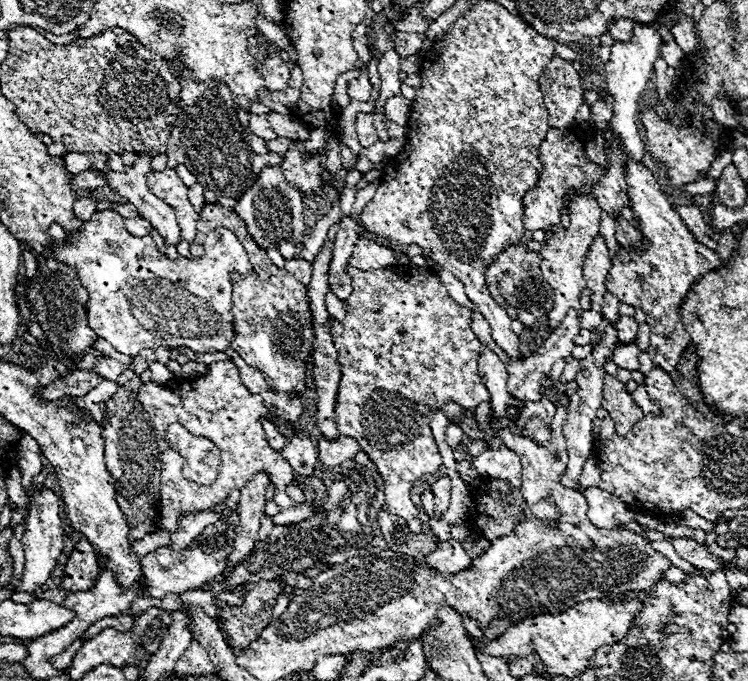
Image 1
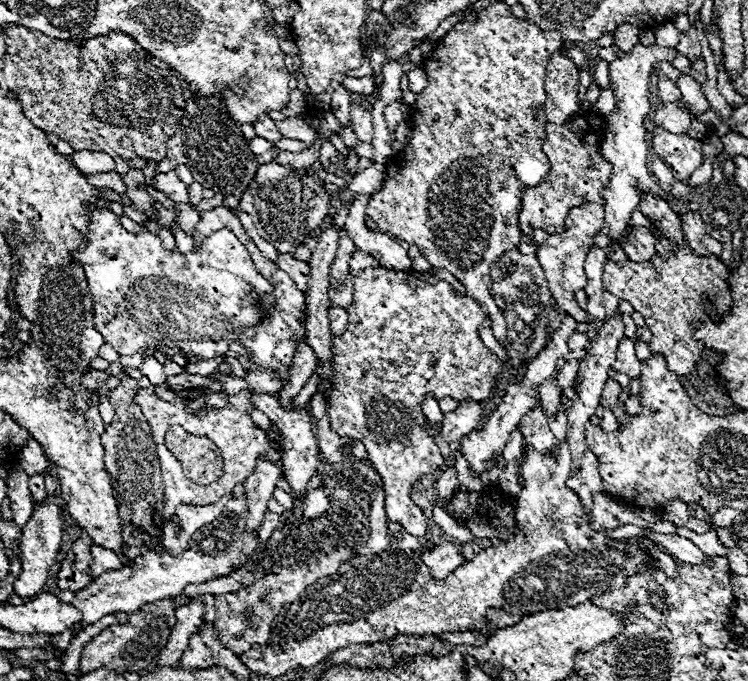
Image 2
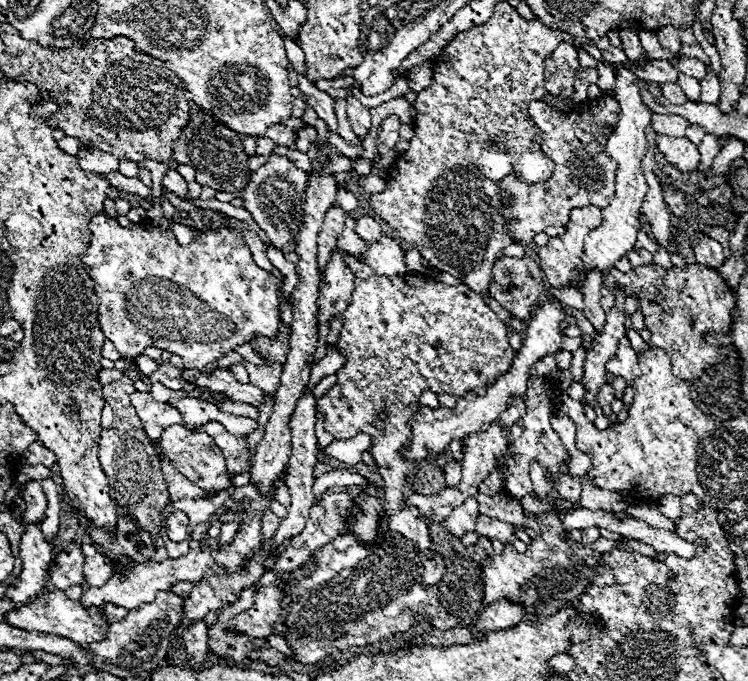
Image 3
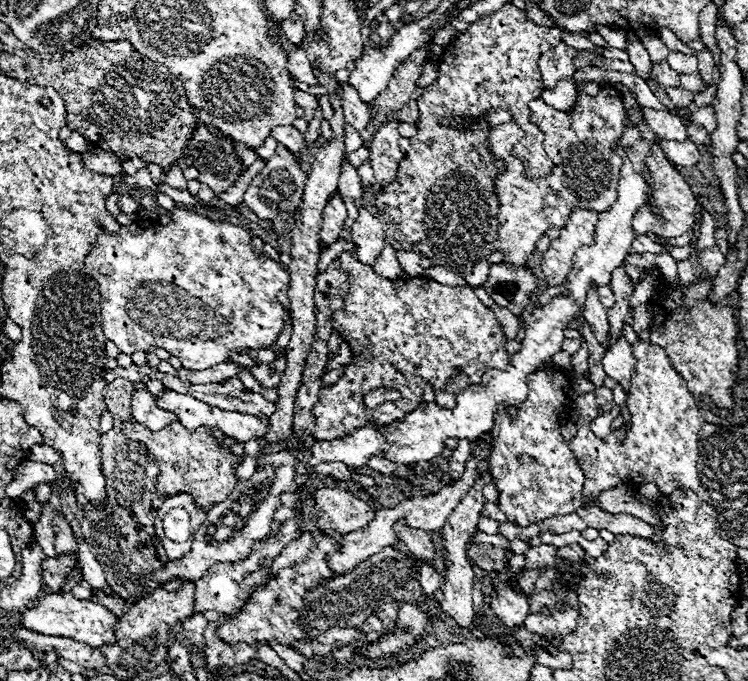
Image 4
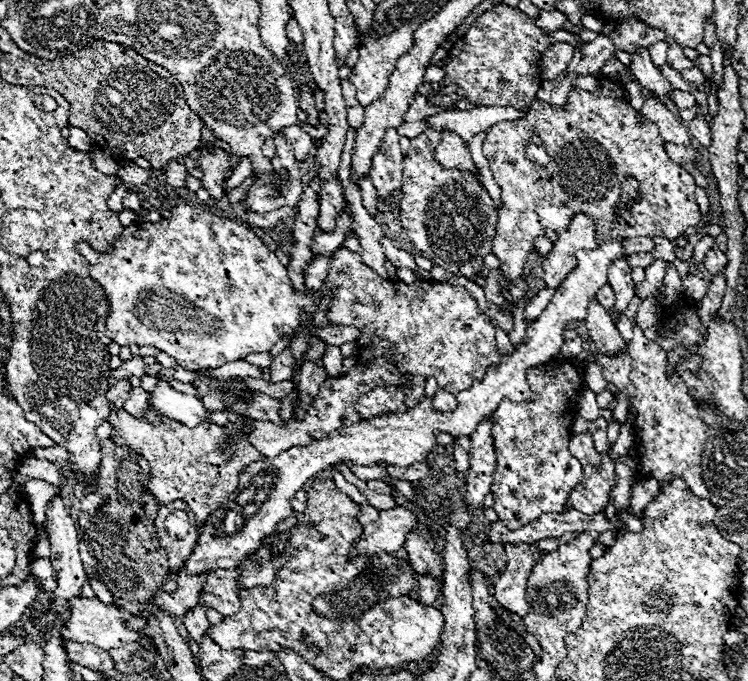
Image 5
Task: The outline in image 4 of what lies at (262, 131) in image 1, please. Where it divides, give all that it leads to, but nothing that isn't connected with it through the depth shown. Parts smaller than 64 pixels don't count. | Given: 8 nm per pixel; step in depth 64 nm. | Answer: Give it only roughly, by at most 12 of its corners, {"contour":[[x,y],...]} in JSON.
{"contour":[[278,126],[272,136],[292,152],[306,150],[304,134]]}

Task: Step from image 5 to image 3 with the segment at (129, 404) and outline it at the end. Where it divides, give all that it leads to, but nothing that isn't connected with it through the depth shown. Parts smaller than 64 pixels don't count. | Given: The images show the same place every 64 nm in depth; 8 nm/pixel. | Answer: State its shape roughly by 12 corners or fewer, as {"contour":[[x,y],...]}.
{"contour":[[134,392],[132,406],[150,438],[182,424],[176,408],[156,402],[150,392]]}

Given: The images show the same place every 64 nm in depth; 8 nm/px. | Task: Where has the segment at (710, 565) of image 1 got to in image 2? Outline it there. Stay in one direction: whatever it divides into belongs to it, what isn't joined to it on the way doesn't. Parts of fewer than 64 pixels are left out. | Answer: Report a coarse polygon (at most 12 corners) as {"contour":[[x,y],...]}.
{"contour":[[650,528],[642,536],[664,546],[684,562],[704,564],[702,554],[688,538],[660,534]]}

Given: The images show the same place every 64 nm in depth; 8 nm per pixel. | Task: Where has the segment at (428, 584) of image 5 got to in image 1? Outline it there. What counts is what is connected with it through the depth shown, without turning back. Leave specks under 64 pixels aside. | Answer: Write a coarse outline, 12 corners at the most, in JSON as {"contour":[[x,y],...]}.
{"contour":[[456,540],[440,542],[424,560],[442,576],[466,570],[472,558]]}

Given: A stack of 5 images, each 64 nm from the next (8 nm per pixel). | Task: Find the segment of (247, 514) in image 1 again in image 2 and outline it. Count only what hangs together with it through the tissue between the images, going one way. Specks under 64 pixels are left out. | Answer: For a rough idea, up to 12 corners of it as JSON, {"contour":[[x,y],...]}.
{"contour":[[258,458],[244,482],[248,528],[260,528],[282,466]]}

